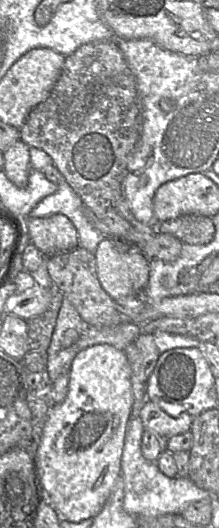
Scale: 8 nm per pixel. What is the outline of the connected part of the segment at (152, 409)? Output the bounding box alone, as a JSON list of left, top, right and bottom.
[139,399,192,441]

